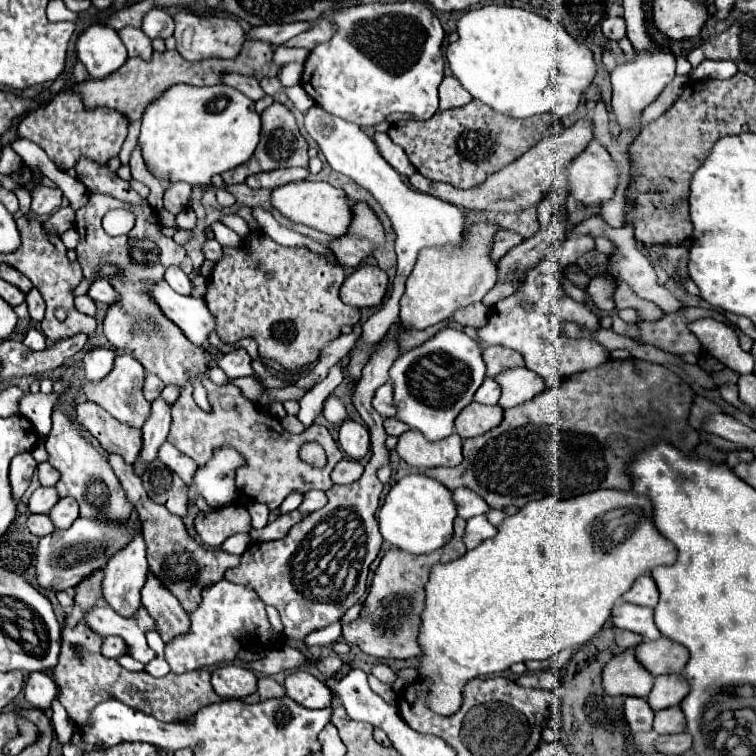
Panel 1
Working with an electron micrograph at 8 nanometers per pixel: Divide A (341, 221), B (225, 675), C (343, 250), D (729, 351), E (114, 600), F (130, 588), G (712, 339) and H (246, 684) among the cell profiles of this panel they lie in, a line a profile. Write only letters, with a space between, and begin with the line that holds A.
A
B H
C
D G
E F

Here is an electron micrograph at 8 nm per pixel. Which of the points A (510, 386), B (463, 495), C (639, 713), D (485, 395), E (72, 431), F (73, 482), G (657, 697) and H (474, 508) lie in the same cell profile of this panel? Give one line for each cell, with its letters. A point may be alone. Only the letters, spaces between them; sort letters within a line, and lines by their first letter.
A
B H
C
D
E F
G

